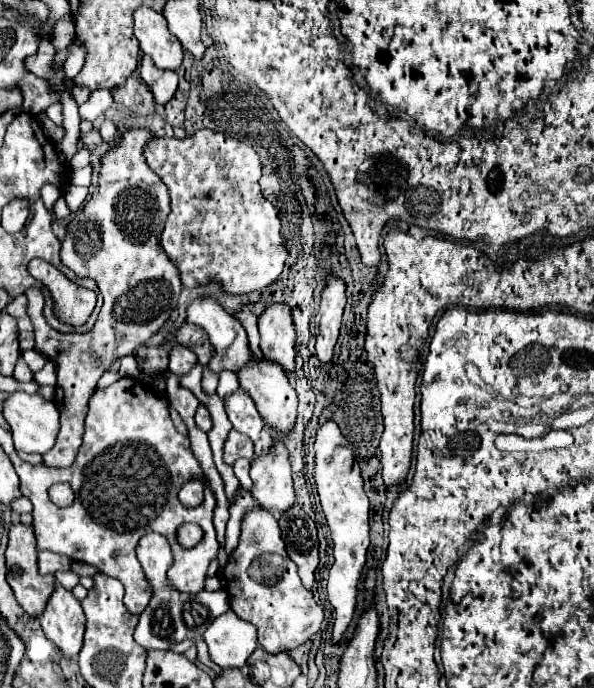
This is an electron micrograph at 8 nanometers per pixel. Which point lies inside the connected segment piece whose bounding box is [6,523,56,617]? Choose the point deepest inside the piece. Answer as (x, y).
(32, 590)

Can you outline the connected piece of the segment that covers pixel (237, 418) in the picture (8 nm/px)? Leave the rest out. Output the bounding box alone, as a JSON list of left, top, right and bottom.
[224,391,262,443]

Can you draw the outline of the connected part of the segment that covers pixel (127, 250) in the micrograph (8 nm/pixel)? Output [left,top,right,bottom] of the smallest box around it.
[26,129,180,467]

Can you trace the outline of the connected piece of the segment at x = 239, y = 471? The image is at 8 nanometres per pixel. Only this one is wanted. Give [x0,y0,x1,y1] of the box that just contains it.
[232,459,252,491]

